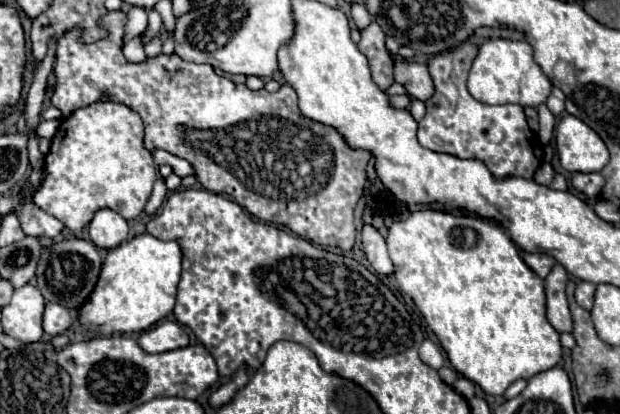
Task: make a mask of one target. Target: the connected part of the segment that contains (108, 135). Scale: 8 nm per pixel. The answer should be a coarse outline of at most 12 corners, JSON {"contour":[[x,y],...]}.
{"contour":[[125,103],[61,121],[33,201],[79,233],[157,181]]}

